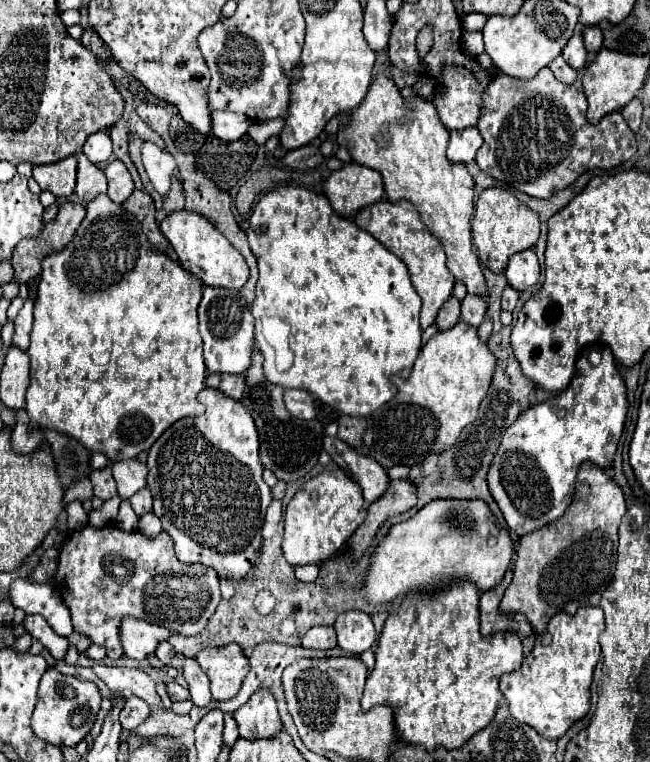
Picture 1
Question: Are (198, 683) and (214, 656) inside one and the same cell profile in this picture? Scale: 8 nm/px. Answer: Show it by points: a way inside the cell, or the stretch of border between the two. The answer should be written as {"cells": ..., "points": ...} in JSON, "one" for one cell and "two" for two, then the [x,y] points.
{"cells":"two","points":[[195,658],[197,660],[197,663],[199,664],[199,667],[201,667],[201,669],[206,673],[206,676],[209,678],[212,700]]}

